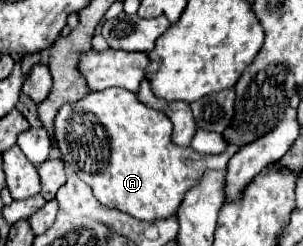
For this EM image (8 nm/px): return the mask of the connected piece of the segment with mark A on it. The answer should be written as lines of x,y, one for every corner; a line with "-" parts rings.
127,89
89,91
83,99
67,103
55,115
55,143
63,161
91,189
105,207
119,209
141,221
167,219
177,213
187,189
209,169
225,169
237,151
231,145
221,155
201,155
191,147
179,147
171,141
173,123
163,111
151,109
139,101
137,93

